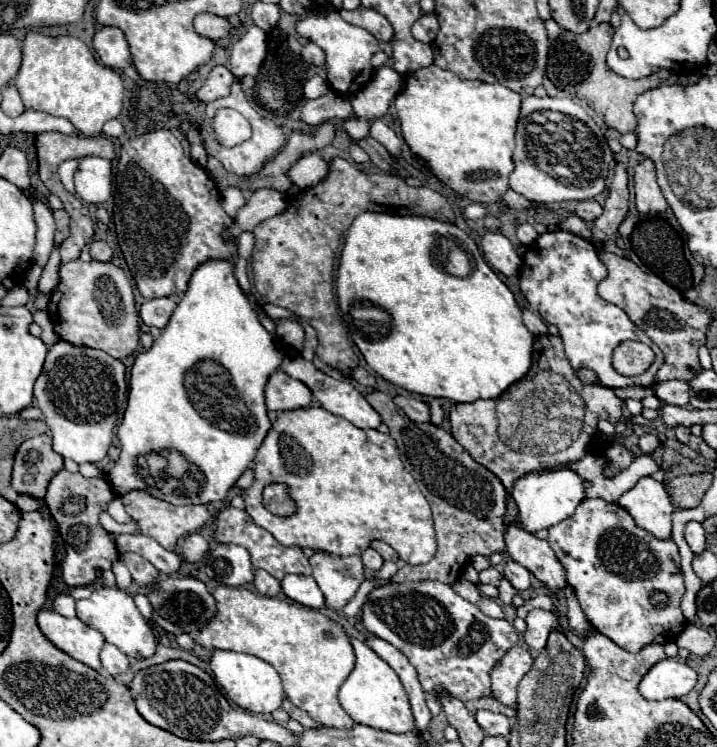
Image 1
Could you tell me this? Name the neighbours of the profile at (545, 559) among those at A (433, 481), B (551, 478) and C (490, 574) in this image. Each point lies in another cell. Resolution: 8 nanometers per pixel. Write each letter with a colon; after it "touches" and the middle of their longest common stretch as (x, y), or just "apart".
A: touches (505, 523)
B: touches (517, 518)
C: apart

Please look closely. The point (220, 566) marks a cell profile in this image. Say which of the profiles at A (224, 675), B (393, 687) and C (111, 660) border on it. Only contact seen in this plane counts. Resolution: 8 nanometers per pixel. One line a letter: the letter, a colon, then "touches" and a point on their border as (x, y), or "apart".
A: apart
B: apart
C: apart

